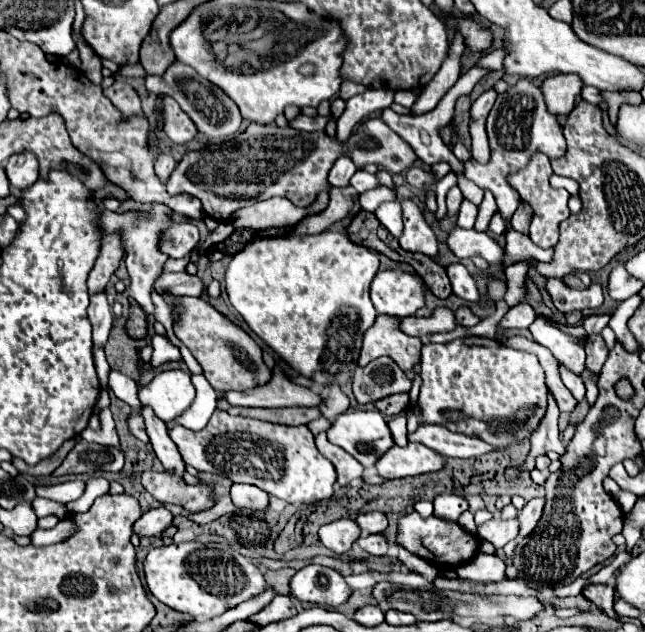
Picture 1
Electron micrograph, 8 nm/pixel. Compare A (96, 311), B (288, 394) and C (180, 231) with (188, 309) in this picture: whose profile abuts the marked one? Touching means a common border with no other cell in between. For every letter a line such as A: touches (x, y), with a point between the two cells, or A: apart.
A: apart
B: touches (250, 388)
C: apart

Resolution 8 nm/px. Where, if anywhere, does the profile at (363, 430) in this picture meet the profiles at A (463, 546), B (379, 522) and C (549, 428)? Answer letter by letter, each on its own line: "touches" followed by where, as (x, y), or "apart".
A: apart
B: apart
C: apart

